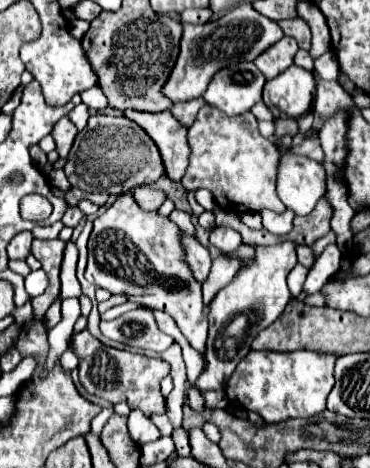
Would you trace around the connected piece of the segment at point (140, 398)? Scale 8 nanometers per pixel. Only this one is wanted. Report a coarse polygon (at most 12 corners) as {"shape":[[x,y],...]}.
{"shape":[[74,334],[82,386],[146,416],[166,414],[170,366]]}

